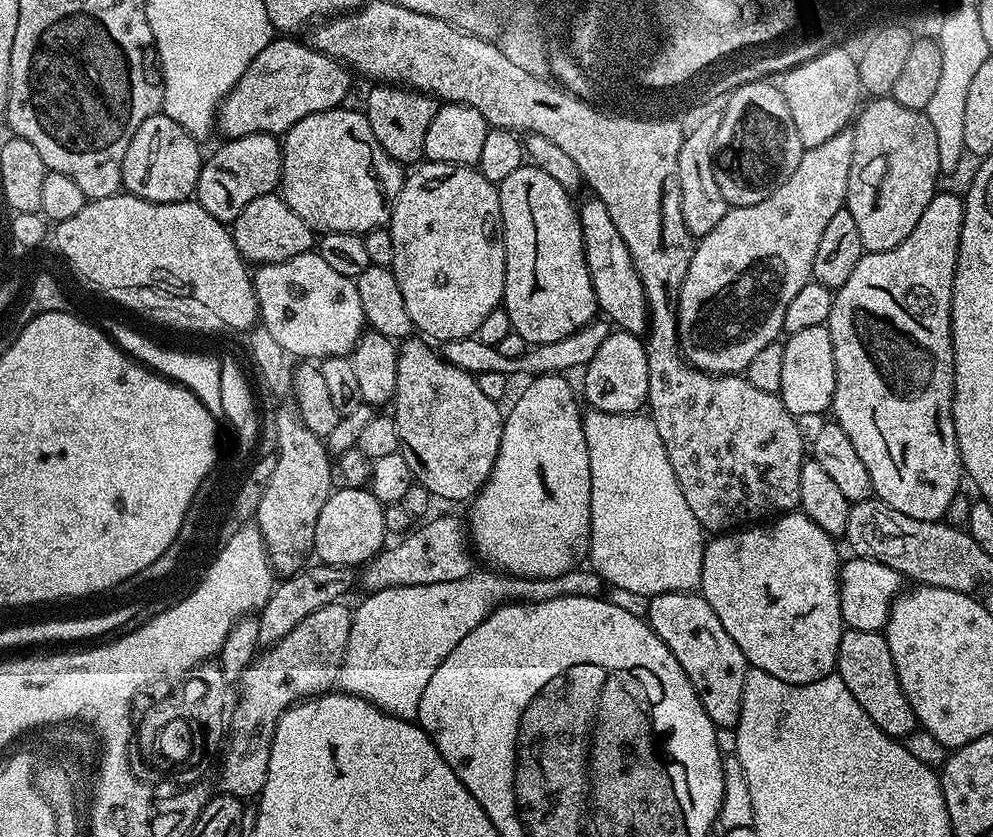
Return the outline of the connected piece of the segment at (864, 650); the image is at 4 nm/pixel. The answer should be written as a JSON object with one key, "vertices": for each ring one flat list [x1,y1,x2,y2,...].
{"vertices":[[847,629,838,646,835,671,842,682,846,682,850,694,858,698,858,706,870,714,874,726,878,726,888,736,897,738,908,738,917,731,916,715,898,682,894,658,890,658,890,646,883,631]]}

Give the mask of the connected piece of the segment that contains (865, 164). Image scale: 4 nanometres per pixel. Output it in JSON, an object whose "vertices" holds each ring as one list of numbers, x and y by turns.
{"vertices":[[872,98,867,102,868,105,865,103,859,109,851,129,854,134,854,162,850,162,846,207,850,214,854,214,864,251,885,252,894,250,894,246,901,244,910,234,910,230,918,226,922,210,930,206,937,194,936,183,942,179,942,173,938,162,938,141,934,135,934,126,930,126,930,118,924,111,910,110,891,98]]}

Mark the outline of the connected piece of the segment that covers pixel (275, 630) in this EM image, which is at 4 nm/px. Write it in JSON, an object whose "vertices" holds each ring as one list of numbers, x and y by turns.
{"vertices":[[316,562,279,581,257,615,260,644,263,647,277,644,286,634,290,634,303,618,309,617,324,605,341,601,343,595,353,586,354,575,356,574,353,569]]}

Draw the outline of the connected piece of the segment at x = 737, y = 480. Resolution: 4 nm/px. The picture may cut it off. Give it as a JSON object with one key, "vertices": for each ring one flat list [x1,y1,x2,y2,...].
{"vertices":[[574,146,566,148,566,155,578,165,584,184,592,187,595,199,601,200,610,210,610,218,614,226,618,226,618,234,622,234,622,242,626,242,626,250,630,250,630,258,642,278,642,286,648,303,648,330,646,347,648,350,648,365,650,366,650,390,648,391,647,411,650,413,652,425,658,430,658,438,662,438,662,446,666,446,666,458,670,458,670,466,674,466,674,474,678,478,678,486,682,486,682,494,686,494,686,506,690,506,694,518,708,534,723,534,745,526,756,526,769,518,775,518,785,512,797,511,800,507,800,483,802,482,802,466,806,459,806,436,800,433,797,417,786,410,779,395,775,392,758,390,750,386,750,382,740,374,735,376,713,376,711,372,699,372,697,368,686,366,686,361,680,354,680,337,678,336,678,302,682,282,686,278,686,270,690,266,694,237,682,218,682,198,680,196,658,196,658,184,664,178,664,168,638,168,638,152,618,152,618,146]]}

